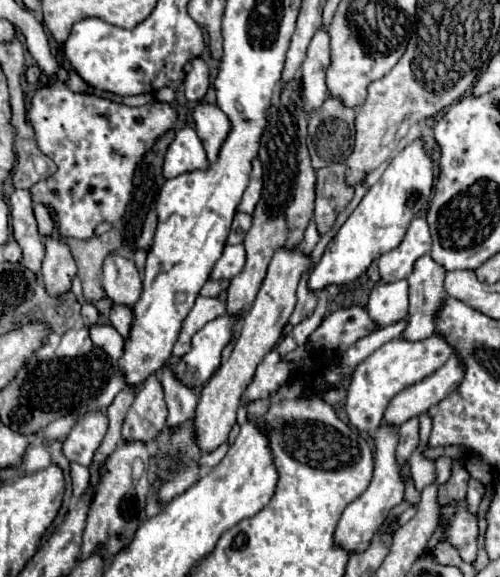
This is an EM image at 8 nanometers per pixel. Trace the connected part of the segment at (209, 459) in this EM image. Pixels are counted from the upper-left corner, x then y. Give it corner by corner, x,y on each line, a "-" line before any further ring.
223,444
223,446
219,446
215,452
211,452
211,454
205,454
205,456
201,456
199,460
197,460
197,464
201,466
201,468
205,468
205,466
217,466
221,460
223,460
223,456
227,454
227,448
229,448
229,444

